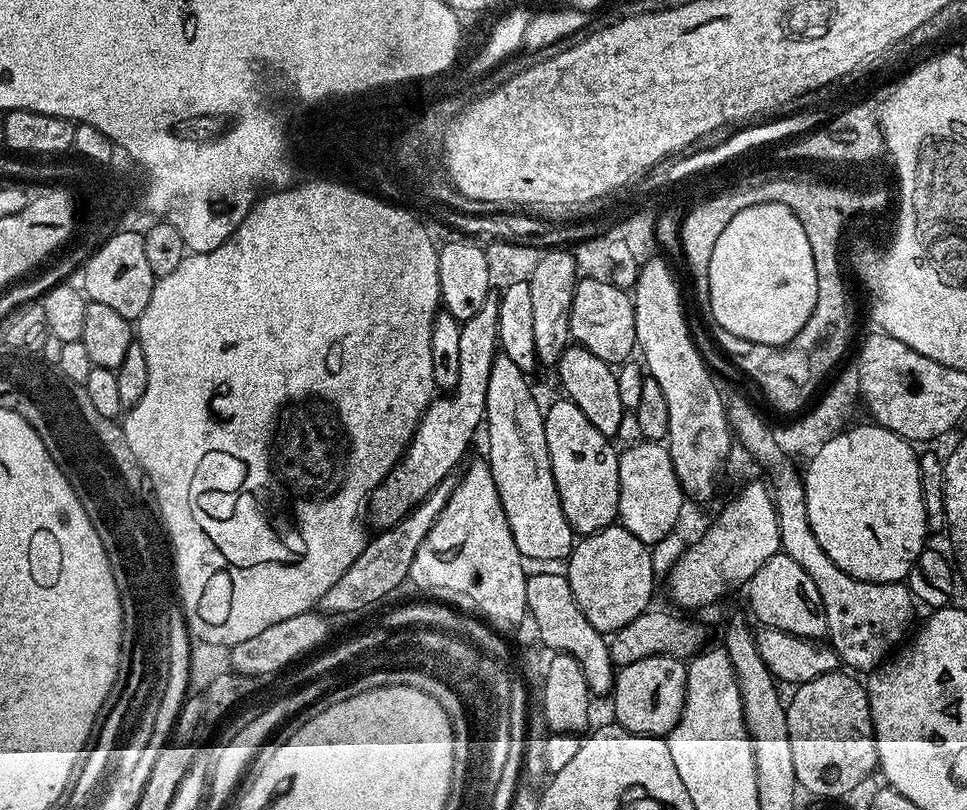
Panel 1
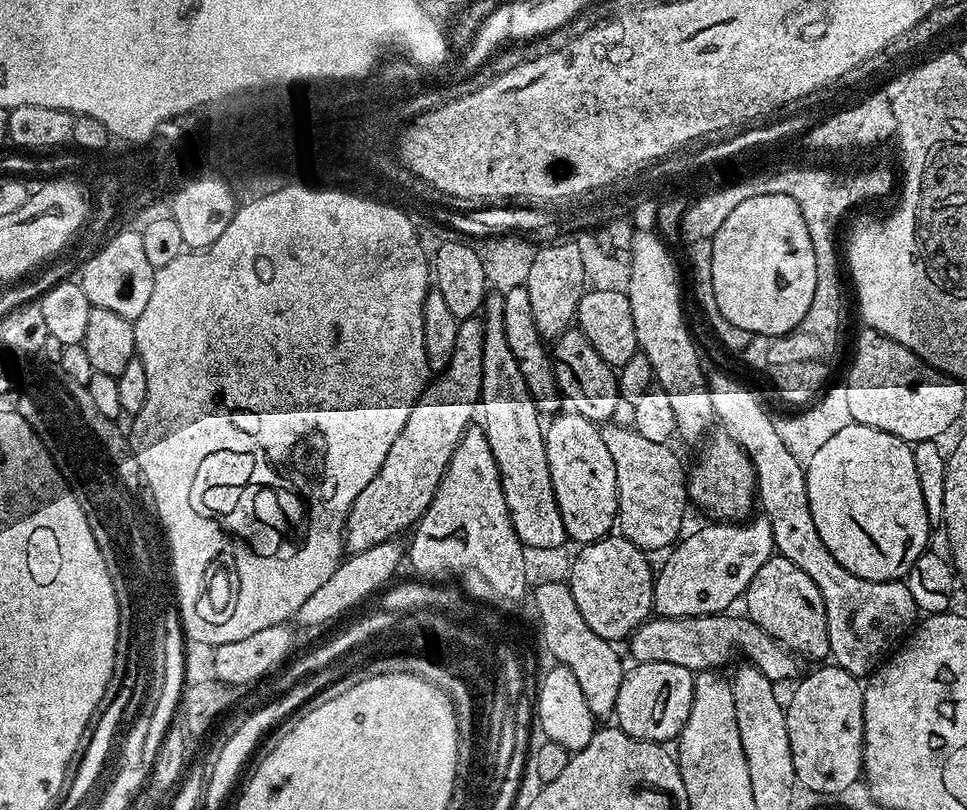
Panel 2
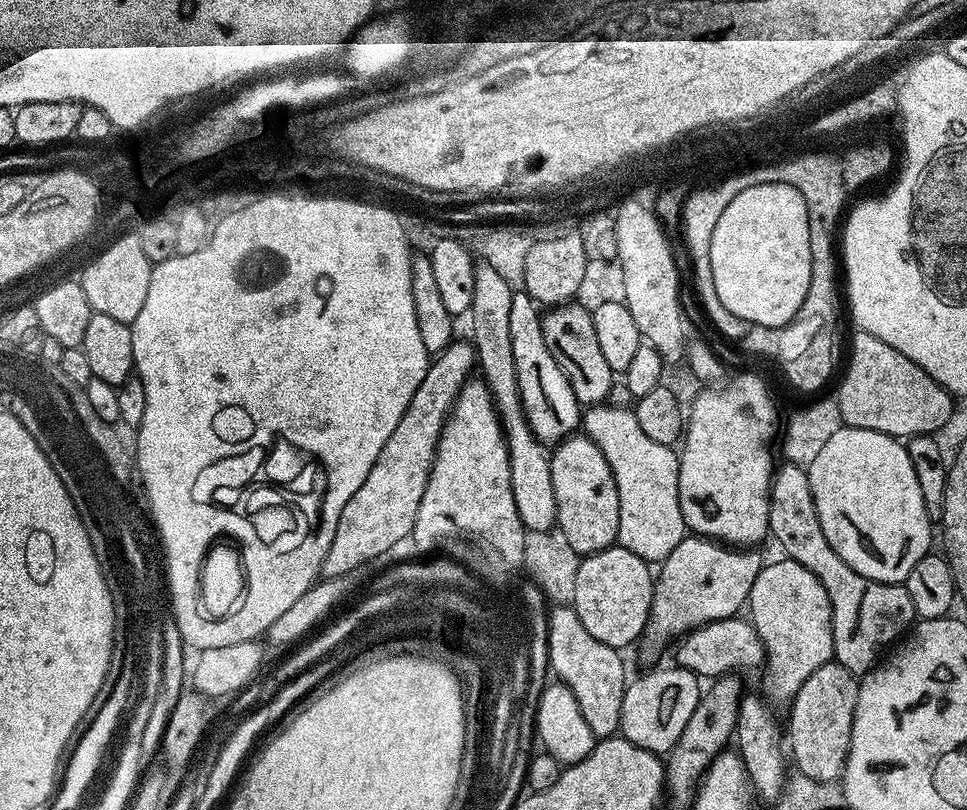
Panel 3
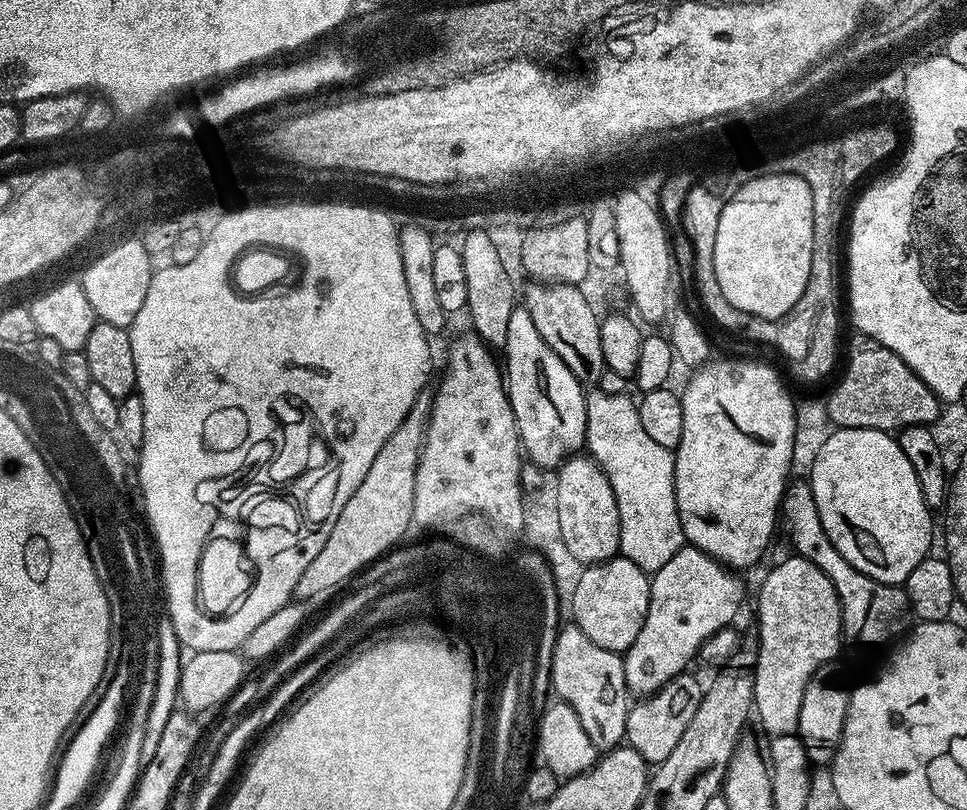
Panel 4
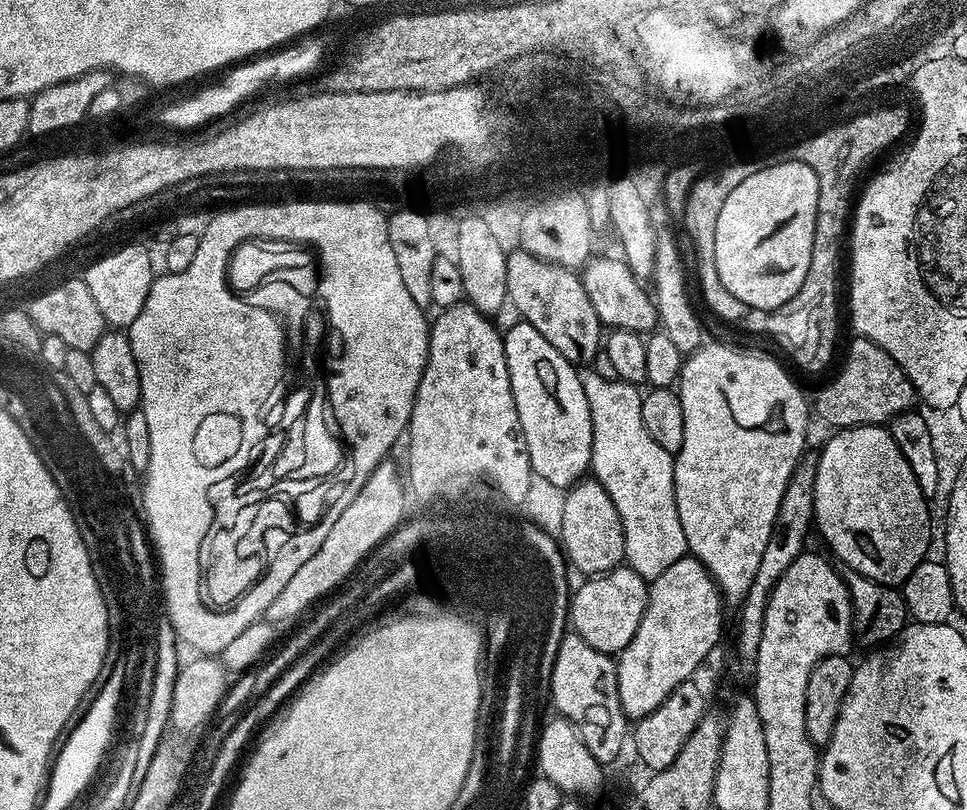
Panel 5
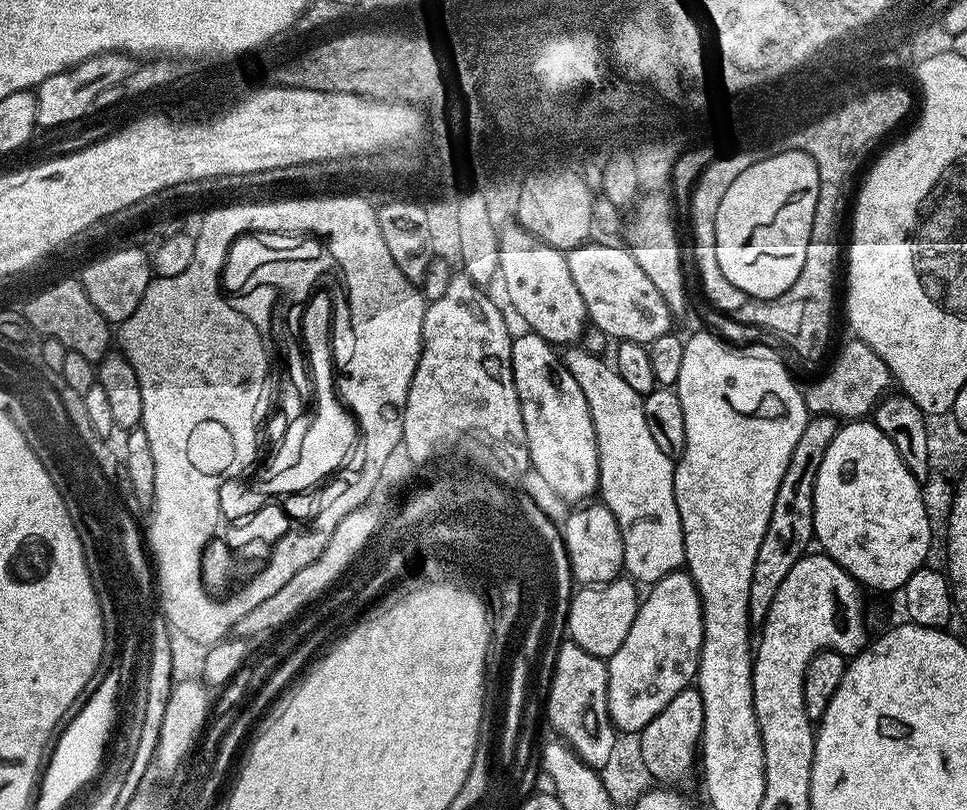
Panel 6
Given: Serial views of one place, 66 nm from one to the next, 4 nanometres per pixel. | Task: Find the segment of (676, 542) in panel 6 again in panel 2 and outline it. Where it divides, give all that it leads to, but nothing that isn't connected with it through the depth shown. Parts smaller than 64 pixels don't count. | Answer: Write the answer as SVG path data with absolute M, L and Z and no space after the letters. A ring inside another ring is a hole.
M607 423L601 427L602 442L614 460L618 478L617 529L645 552L667 549L681 535L687 503L686 468L669 445L647 441L631 427Z

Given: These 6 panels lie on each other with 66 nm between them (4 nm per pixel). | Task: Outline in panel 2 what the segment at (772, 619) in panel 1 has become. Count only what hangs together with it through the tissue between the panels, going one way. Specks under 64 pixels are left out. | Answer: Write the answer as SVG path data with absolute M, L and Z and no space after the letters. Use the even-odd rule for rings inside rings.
M772 555L762 566L762 570L754 574L754 582L750 582L750 586L744 591L742 604L748 607L746 609L748 619L762 626L762 630L766 630L770 638L777 640L783 648L795 652L797 657L809 656L810 659L816 660L812 662L820 662L829 655L830 639L827 638L826 606L823 605L822 594L819 593L818 586L810 580L809 575L784 556Z

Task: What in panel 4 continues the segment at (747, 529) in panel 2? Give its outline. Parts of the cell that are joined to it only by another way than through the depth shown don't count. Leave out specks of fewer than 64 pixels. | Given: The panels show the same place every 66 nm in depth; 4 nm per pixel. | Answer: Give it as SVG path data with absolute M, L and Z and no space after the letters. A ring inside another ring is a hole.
M683 546L661 569L651 573L650 606L638 638L624 657L624 677L633 697L652 696L699 657L704 640L733 623L744 604L744 584L733 569L702 550Z

